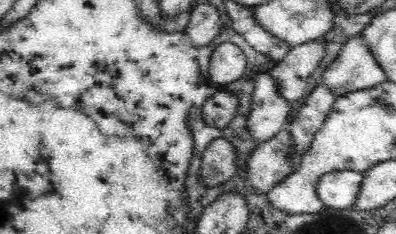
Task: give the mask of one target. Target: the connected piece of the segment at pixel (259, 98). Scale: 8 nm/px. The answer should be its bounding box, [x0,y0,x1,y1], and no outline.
[245,73,291,145]

